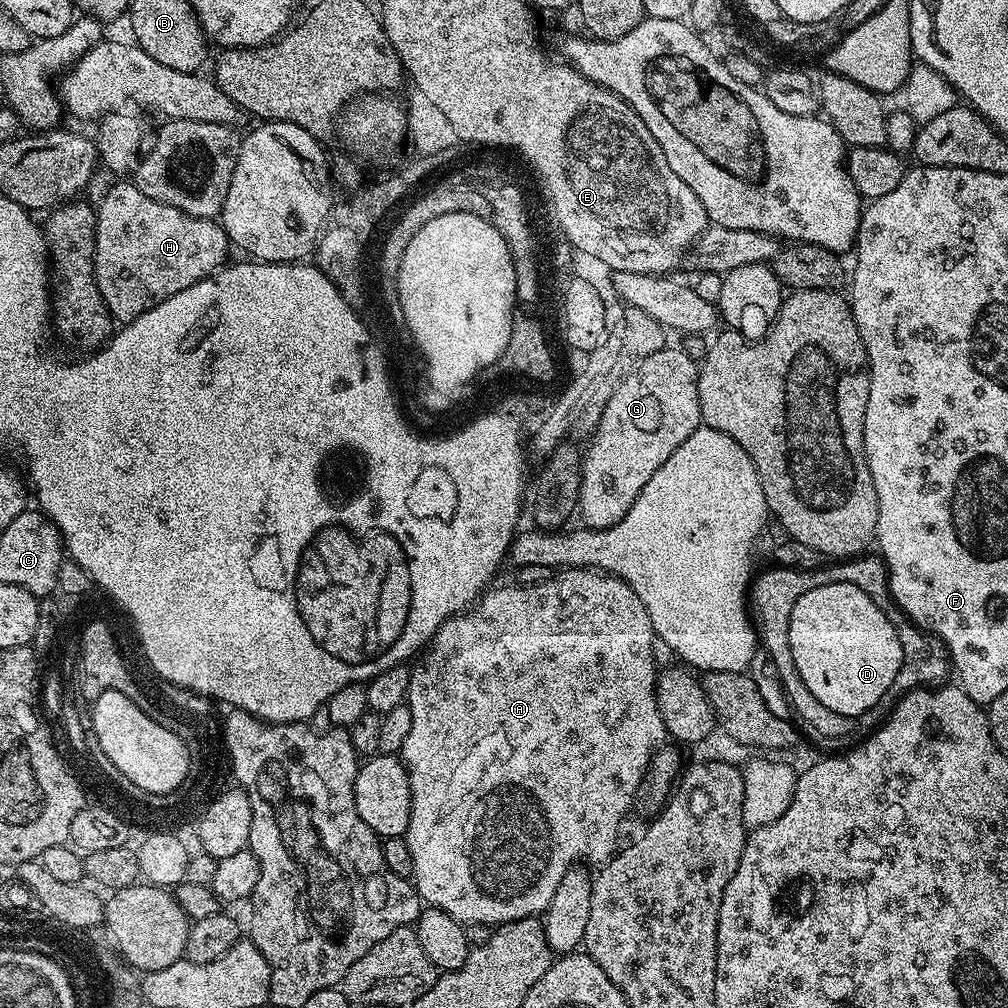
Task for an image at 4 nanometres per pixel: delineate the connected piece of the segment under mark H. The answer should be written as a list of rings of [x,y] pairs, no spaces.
[[[134,182],[116,184],[94,208],[96,214],[96,237],[94,238],[94,274],[98,294],[102,294],[102,302],[106,302],[108,312],[113,321],[121,325],[134,322],[142,314],[146,314],[158,302],[166,302],[166,298],[174,298],[186,286],[194,286],[194,282],[202,282],[207,276],[213,276],[218,269],[229,263],[228,248],[230,241],[224,232],[223,224],[206,216],[191,216],[174,206],[166,206],[154,202],[154,198],[146,198],[142,190]]]

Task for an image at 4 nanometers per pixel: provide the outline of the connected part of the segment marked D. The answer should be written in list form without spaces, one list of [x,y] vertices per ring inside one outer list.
[[[850,582],[806,590],[792,607],[788,637],[794,666],[810,693],[834,714],[853,718],[871,713],[882,694],[890,690],[890,682],[898,678],[904,657],[890,618]]]

